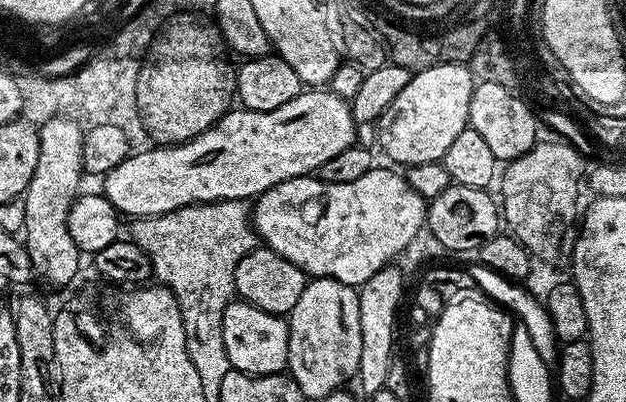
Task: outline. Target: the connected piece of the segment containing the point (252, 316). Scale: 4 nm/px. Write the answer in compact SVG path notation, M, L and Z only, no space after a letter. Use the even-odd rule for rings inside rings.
M240 300L229 303L223 312L223 348L227 348L227 360L230 367L244 374L280 374L288 367L289 324L280 314L263 312L251 304Z

